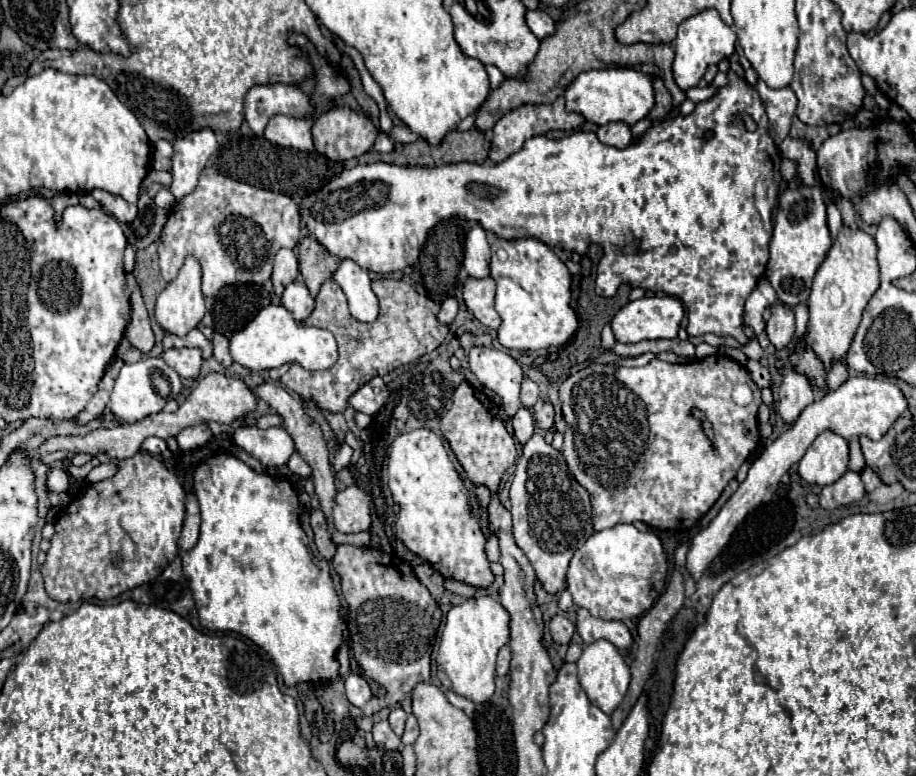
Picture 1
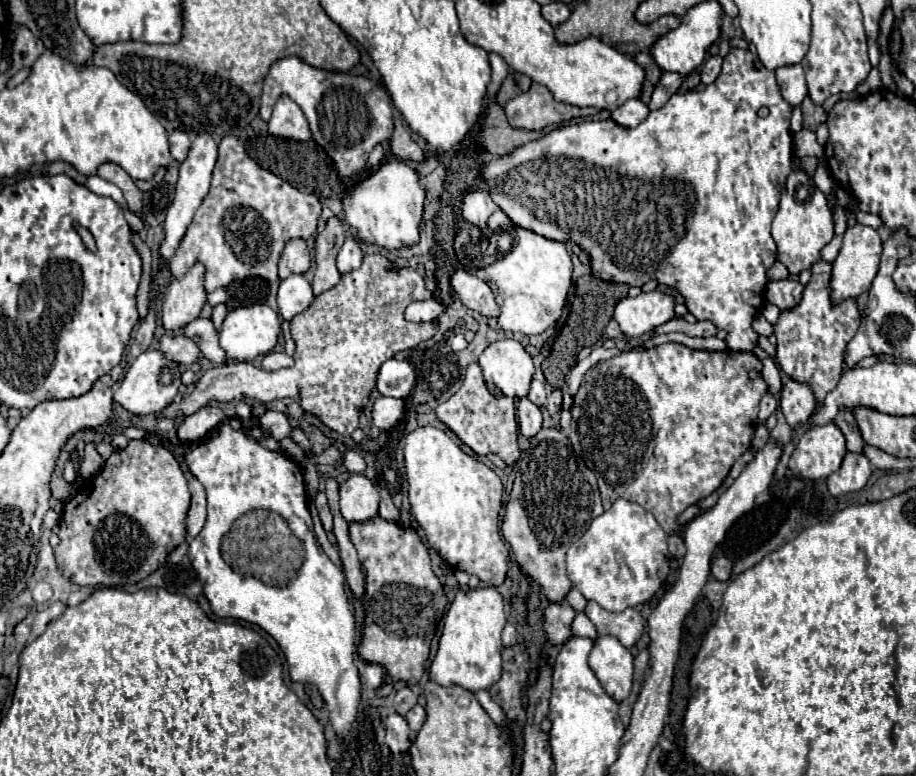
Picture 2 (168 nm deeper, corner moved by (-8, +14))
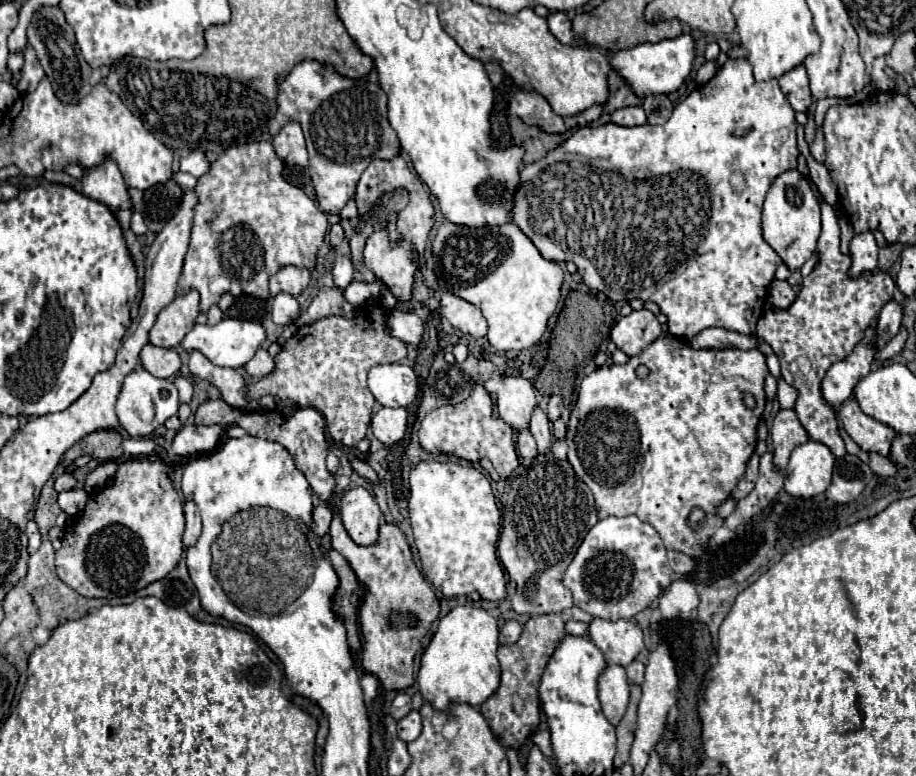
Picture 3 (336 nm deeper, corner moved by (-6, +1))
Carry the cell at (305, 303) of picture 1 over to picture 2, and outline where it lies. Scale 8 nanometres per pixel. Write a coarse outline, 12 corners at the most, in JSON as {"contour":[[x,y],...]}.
{"contour":[[288,276],[278,288],[278,312],[292,320],[312,300],[304,276]]}

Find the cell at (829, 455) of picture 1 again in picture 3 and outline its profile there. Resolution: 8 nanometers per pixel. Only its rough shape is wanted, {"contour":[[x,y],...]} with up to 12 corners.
{"contour":[[818,441],[798,445],[784,489],[804,499],[824,493],[834,457]]}

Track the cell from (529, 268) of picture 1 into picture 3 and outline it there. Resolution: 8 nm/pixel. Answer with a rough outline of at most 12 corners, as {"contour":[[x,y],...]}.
{"contour":[[444,223],[438,289],[482,309],[494,349],[540,341],[564,271],[514,223]]}

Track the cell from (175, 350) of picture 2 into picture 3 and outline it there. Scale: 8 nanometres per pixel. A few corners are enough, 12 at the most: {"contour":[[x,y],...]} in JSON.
{"contour":[[148,343],[142,365],[154,377],[176,377],[182,361],[176,349]]}

